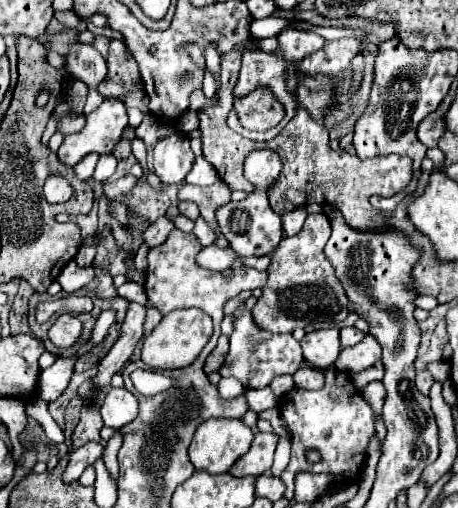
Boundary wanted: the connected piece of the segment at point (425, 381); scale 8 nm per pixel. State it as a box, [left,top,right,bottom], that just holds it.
[416,371,434,395]

